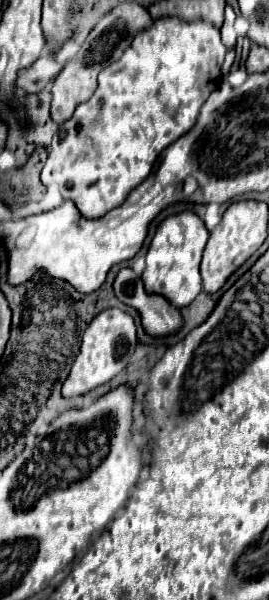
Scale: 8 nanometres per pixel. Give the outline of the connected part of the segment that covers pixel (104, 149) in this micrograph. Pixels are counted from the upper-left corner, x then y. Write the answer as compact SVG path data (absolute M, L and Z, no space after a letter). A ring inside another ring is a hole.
M179 19L155 21L147 31L133 39L131 47L117 63L109 65L99 75L99 87L93 97L79 105L71 119L59 125L41 171L43 185L57 185L63 199L73 201L85 219L99 219L119 207L127 195L149 177L161 151L195 125L201 105L221 81L223 59L225 47L219 29L213 25L205 21L183 23Z

